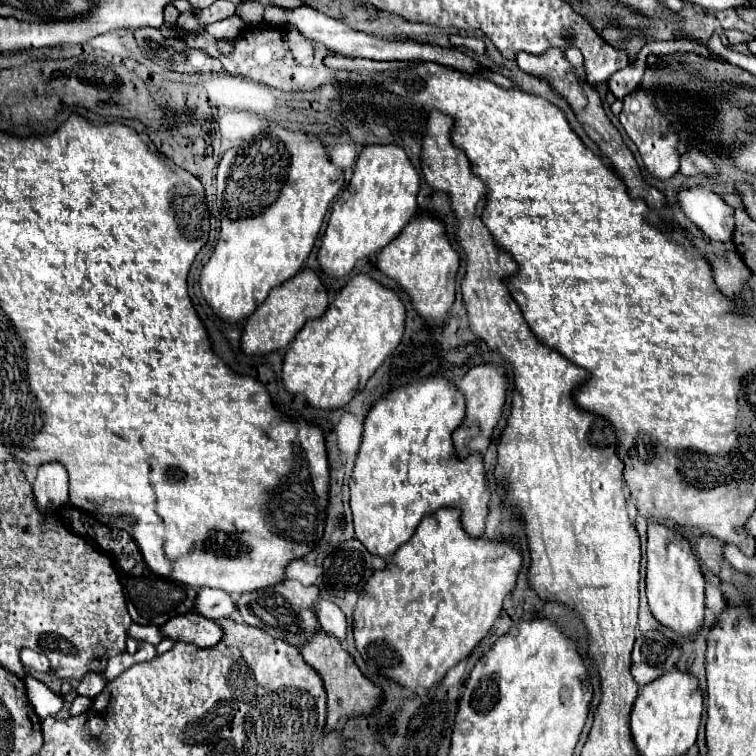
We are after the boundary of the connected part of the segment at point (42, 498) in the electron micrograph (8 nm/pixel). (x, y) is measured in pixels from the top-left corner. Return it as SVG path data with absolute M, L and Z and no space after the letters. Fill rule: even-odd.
M45 463L43 467L39 467L37 477L33 481L37 507L47 511L49 515L55 515L55 507L59 507L59 503L69 505L67 487L69 487L69 477L65 467L61 463Z

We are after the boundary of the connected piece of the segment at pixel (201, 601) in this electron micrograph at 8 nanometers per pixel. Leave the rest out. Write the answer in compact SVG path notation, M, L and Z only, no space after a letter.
M201 589L195 601L195 613L207 619L241 619L235 599L221 589Z

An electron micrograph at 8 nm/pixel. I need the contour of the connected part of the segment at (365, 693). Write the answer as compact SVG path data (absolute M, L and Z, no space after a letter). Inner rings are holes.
M327 633L315 635L315 639L301 649L303 659L321 675L327 691L327 718L324 728L324 735L337 728L337 723L341 719L351 719L351 717L361 717L361 715L373 715L377 707L383 701L383 689L377 687L373 681L369 681L359 667L351 661L347 651L341 647L337 639L331 639Z

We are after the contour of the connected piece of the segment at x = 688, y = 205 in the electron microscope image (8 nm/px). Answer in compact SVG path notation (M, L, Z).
M703 185L681 187L677 201L683 213L713 241L729 241L733 237L733 209L721 199L719 193L709 191Z

